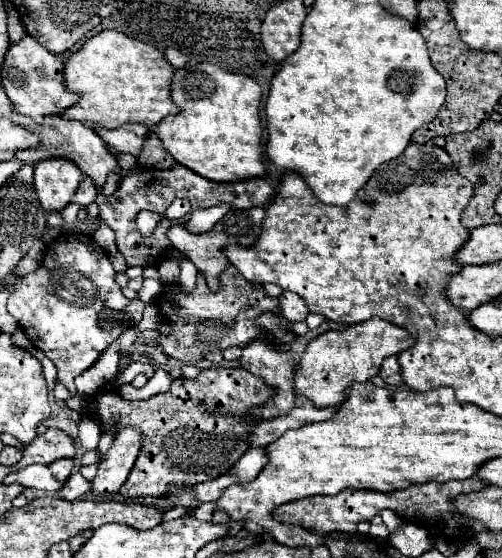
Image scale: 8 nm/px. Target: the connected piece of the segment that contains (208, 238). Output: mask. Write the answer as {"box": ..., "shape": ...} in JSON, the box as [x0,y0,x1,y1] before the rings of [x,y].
{"box":[169,208,265,290],"shape":[[[249,208],[249,210],[229,210],[223,220],[207,234],[189,234],[185,230],[185,226],[171,226],[169,228],[169,240],[173,244],[173,248],[177,248],[179,252],[189,254],[189,260],[197,266],[197,270],[205,276],[207,284],[211,290],[219,288],[219,276],[229,268],[229,260],[223,254],[223,248],[229,244],[237,244],[237,246],[253,246],[257,242],[257,238],[261,236],[263,230],[263,220],[265,220],[265,210],[263,208]]]}

